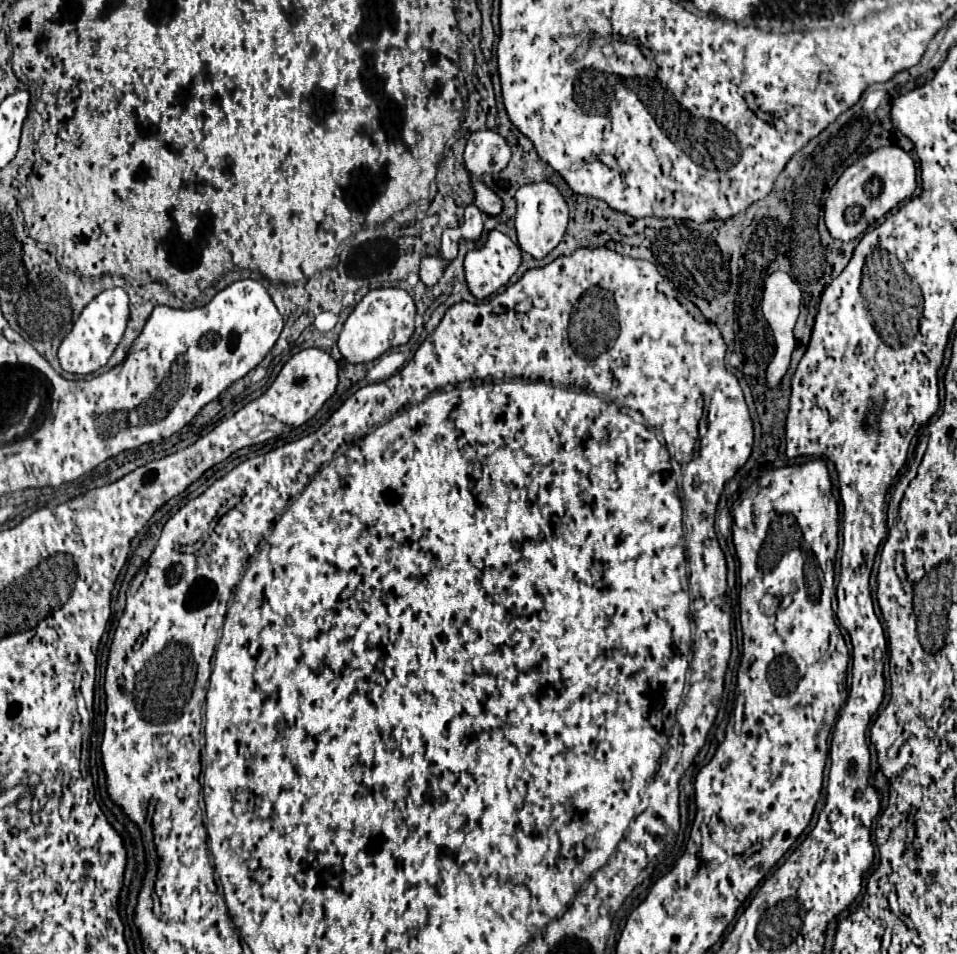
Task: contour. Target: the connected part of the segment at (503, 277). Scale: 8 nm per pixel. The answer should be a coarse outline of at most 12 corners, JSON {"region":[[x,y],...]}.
{"region":[[499,230],[465,256],[471,294],[495,294],[521,264],[521,250]]}

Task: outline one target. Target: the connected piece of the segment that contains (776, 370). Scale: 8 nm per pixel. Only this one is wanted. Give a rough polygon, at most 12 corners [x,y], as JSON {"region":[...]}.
{"region":[[785,272],[765,280],[763,316],[777,338],[767,384],[777,386],[795,350],[801,290]]}

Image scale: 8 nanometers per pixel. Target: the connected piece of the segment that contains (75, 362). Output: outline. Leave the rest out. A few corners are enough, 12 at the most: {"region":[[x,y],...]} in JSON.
{"region":[[129,296],[91,300],[59,346],[65,372],[93,374],[121,342]]}

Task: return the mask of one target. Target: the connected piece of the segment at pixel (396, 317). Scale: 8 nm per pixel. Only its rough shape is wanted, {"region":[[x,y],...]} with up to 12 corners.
{"region":[[377,288],[339,334],[351,364],[377,360],[415,332],[405,290]]}

